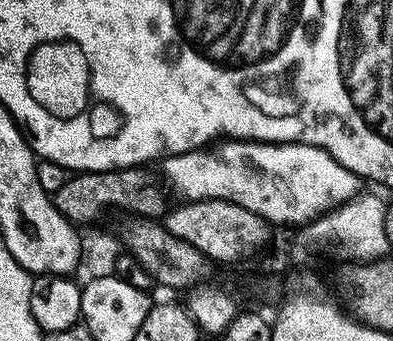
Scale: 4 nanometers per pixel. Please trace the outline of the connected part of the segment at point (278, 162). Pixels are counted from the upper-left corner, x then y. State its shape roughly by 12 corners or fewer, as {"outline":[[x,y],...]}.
{"outline":[[226,139],[168,157],[186,201],[273,226],[342,208],[363,181],[310,144]]}

